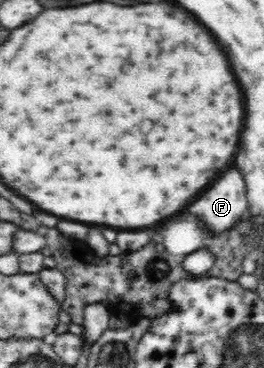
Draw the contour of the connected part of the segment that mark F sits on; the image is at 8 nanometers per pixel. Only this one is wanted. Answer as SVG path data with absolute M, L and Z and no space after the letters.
M236 169L224 179L216 179L214 185L190 205L190 213L198 215L213 235L234 228L248 214L248 209L245 180Z

